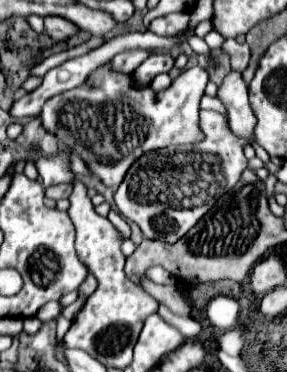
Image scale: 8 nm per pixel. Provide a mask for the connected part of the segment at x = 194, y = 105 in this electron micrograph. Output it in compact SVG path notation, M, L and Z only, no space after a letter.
M105 64L97 68L83 86L45 102L41 112L43 128L53 132L65 146L79 154L103 184L117 188L127 168L145 152L165 148L169 144L201 140L197 122L199 100L205 94L207 82L207 68L193 66L183 70L163 92L153 92L151 88L137 90L133 88L129 74L109 72Z

